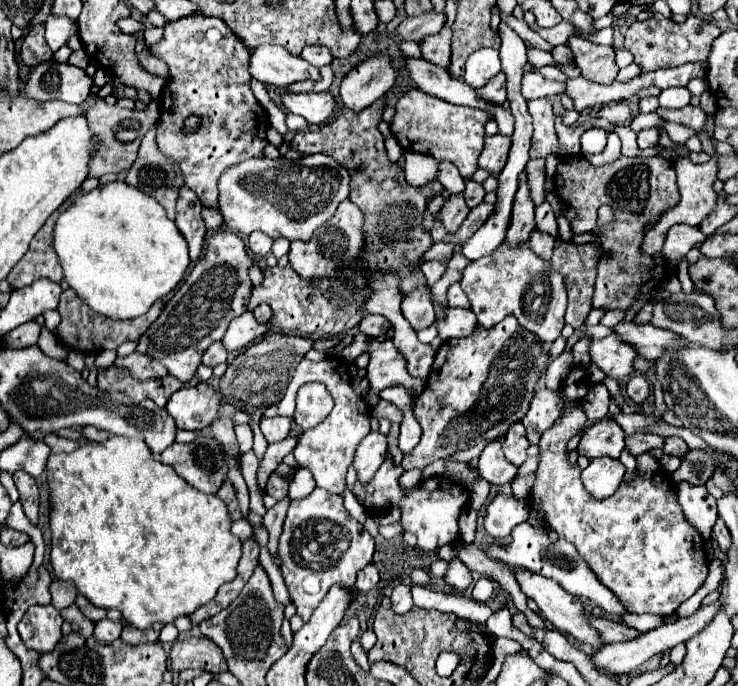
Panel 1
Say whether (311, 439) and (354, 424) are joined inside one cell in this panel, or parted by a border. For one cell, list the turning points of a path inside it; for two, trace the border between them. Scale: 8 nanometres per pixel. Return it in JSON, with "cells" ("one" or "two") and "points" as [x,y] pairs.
{"cells":"one","points":[[333,433]]}

